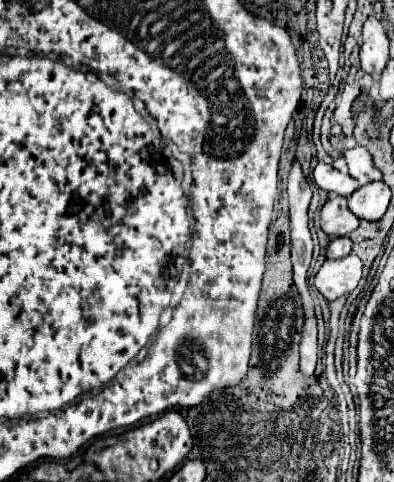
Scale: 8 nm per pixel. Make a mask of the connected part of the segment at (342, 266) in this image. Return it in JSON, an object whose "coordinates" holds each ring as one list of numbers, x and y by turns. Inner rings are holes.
{"coordinates":[[350,253,342,259,328,259,314,277,316,289,328,299,336,301,342,295,348,295,356,289,362,279,362,261]]}

